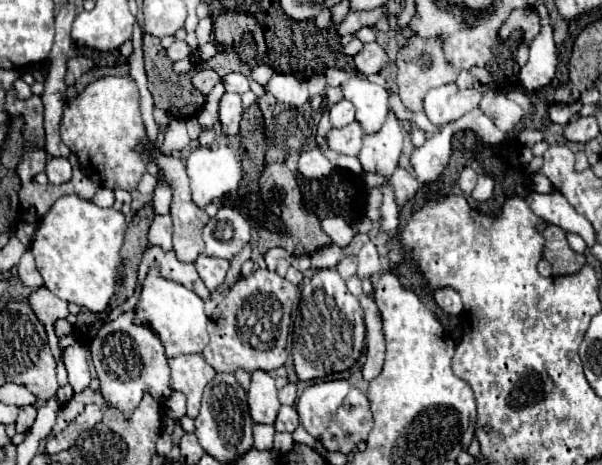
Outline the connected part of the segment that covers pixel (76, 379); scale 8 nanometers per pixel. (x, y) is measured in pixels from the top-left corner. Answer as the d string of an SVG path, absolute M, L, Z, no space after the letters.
M74 343L64 351L64 365L68 371L68 383L74 387L74 391L82 391L90 385L90 369L86 361L86 347L80 343Z

